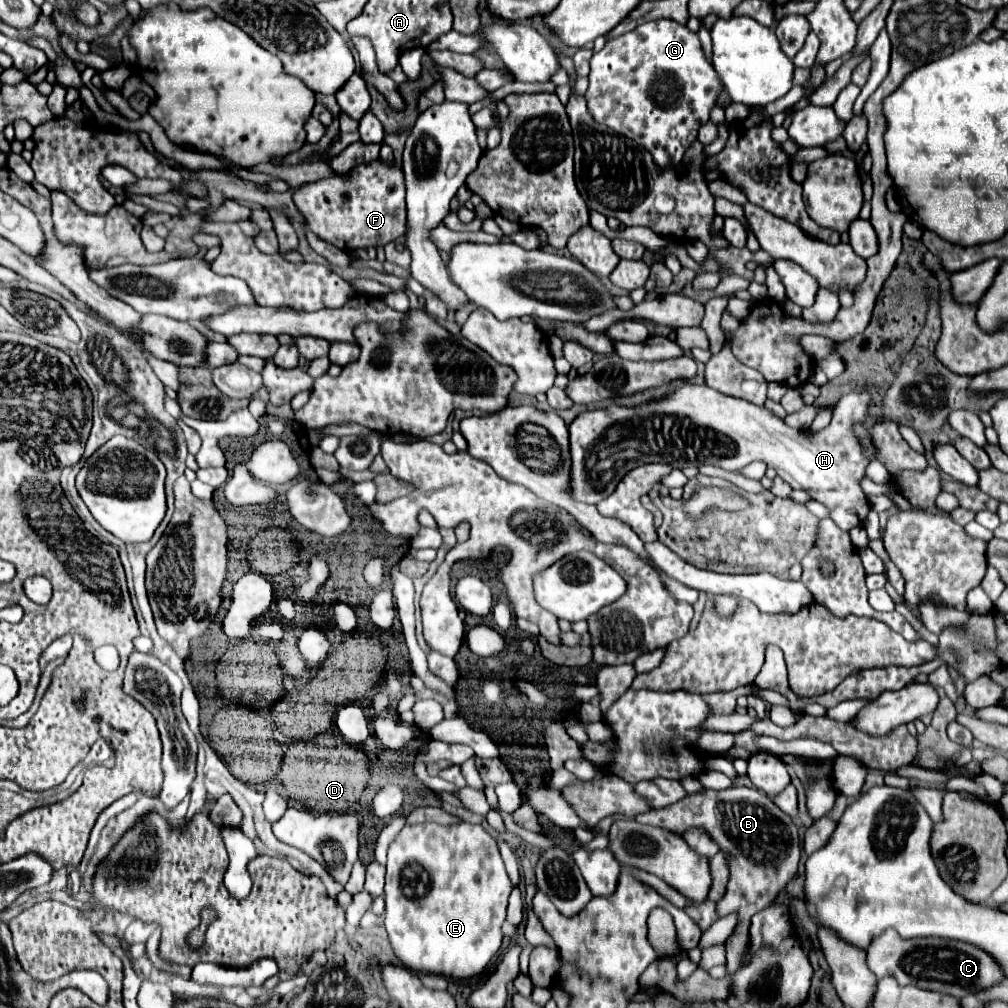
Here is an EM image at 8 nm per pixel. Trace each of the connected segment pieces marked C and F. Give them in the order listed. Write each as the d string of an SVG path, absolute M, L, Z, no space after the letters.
M886 931L880 939L870 943L868 969L878 977L894 977L900 985L918 985L930 991L946 993L956 999L966 995L976 995L980 989L988 989L1004 981L1004 971L1000 963L984 949L954 939L942 937L922 937L922 939L900 939L896 931Z
M376 159L376 161L370 161L370 163L356 165L344 177L336 175L336 177L326 177L326 179L320 179L320 181L304 183L302 187L294 189L292 199L294 199L294 205L298 207L298 211L306 217L306 223L308 223L310 231L314 231L320 239L336 245L342 251L346 251L346 249L356 251L356 249L362 249L362 247L386 245L386 243L394 241L396 237L404 235L404 229L406 229L404 195L406 195L406 187L404 187L402 169L396 163L386 165L380 159Z

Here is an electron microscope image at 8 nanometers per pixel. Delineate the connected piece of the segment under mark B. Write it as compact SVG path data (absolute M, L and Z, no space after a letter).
M732 787L724 791L688 795L688 799L682 799L672 807L636 815L636 821L642 825L668 829L678 835L684 835L684 831L690 827L700 827L710 835L712 841L716 841L718 849L724 853L730 869L730 881L726 895L716 903L716 913L718 917L726 917L730 913L738 915L736 927L726 939L726 969L728 975L732 975L744 963L748 953L748 929L752 915L768 907L798 871L802 845L798 827L794 825L792 817L780 811L764 793L748 787Z

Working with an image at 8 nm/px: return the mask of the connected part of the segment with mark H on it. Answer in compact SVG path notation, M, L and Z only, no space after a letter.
M686 383L668 397L642 405L642 407L618 407L610 405L606 409L596 409L596 411L586 411L578 415L572 425L570 425L570 455L572 455L572 473L570 473L570 483L568 483L568 493L580 501L580 503L590 503L596 505L604 497L608 497L620 479L632 471L634 467L640 467L644 463L670 463L676 469L686 469L686 467L698 467L704 463L718 465L722 469L730 471L740 471L752 461L764 461L768 467L776 469L776 473L792 485L792 489L802 489L808 491L816 501L826 505L830 509L832 521L842 527L844 531L850 531L856 525L862 525L866 521L866 515L870 511L868 499L860 487L860 481L866 477L866 467L872 461L870 455L864 453L864 447L860 445L860 437L854 433L854 425L866 425L868 435L874 445L874 455L878 461L882 461L892 475L898 475L902 471L924 471L926 469L926 459L922 453L914 451L900 435L898 425L894 421L878 421L870 419L870 393L848 393L844 395L836 405L834 405L834 417L832 423L826 429L820 431L800 431L784 423L782 417L774 415L766 407L752 405L744 399L728 397L722 395L706 385L694 385Z

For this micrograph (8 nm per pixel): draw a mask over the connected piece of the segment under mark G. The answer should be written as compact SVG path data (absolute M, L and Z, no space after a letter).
M656 19L610 39L602 51L594 53L590 61L590 87L586 91L586 99L588 109L598 123L636 139L636 143L644 145L652 153L660 167L666 167L670 163L680 163L688 145L696 141L700 125L710 119L710 109L714 107L720 89L720 77L706 61L698 35L676 21Z

